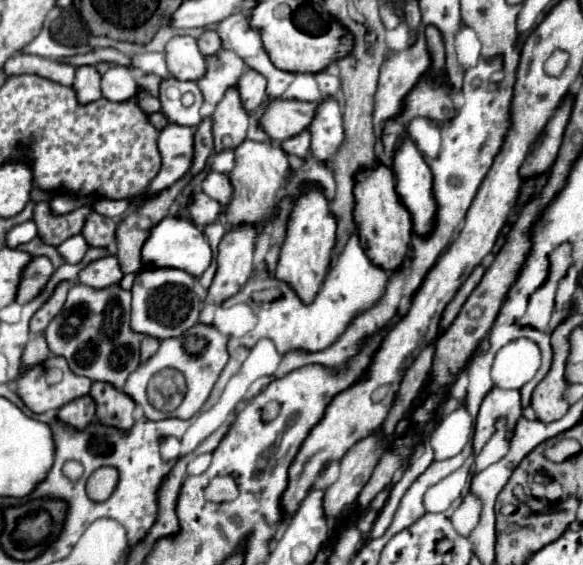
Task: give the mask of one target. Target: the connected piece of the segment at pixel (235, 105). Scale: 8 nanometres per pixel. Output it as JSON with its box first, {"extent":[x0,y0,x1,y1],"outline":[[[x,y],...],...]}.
{"extent":[212,88,248,150],"outline":[[[228,88],[224,98],[218,102],[216,112],[212,114],[214,146],[220,150],[234,150],[246,140],[248,130],[248,112],[242,106],[238,88]]]}

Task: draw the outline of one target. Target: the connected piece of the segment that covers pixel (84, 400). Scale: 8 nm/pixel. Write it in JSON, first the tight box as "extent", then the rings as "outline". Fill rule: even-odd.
{"extent":[58,394,96,428],"outline":[[[90,394],[80,396],[68,404],[64,404],[58,410],[58,418],[64,424],[80,424],[80,428],[84,428],[84,424],[88,424],[88,420],[92,420],[96,416],[96,402]]]}

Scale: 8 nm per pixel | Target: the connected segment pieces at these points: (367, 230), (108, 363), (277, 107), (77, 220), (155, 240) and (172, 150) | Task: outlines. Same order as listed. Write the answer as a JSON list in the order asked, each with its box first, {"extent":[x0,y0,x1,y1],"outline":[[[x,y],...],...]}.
[{"extent":[354,162,412,268],"outline":[[[376,162],[376,166],[370,168],[360,168],[354,174],[354,202],[354,222],[358,228],[360,246],[366,250],[366,256],[382,268],[398,268],[404,262],[406,250],[410,246],[412,220],[400,202],[392,170],[382,162]]]},{"extent":[44,284,142,388],"outline":[[[74,284],[68,290],[68,298],[64,308],[54,316],[50,326],[46,328],[44,336],[54,356],[64,356],[72,372],[96,380],[112,380],[116,388],[122,388],[130,372],[134,372],[140,364],[140,340],[142,336],[130,328],[130,290],[124,290],[120,284],[112,284],[108,288],[90,288],[86,284]]]},{"extent":[260,98,318,142],"outline":[[[272,98],[260,118],[260,126],[272,140],[282,142],[310,126],[316,114],[316,106],[318,102]]]},{"extent":[34,202,88,246],"outline":[[[36,202],[34,206],[34,222],[38,226],[38,236],[52,246],[60,246],[66,238],[80,234],[84,226],[84,216],[88,214],[88,206],[82,206],[70,214],[54,214],[48,202]]]},{"extent":[142,216,212,276],"outline":[[[166,216],[162,218],[152,230],[148,240],[142,246],[142,270],[148,268],[178,268],[192,276],[202,276],[202,272],[210,266],[212,250],[206,242],[206,236],[202,228],[198,228],[190,218],[186,216]]]},{"extent":[152,124,194,190],"outline":[[[166,124],[158,134],[158,150],[160,156],[164,156],[164,164],[158,172],[158,176],[152,180],[160,190],[172,186],[178,178],[182,178],[190,166],[192,166],[192,148],[194,140],[194,128],[190,126],[178,126],[178,124]]]}]

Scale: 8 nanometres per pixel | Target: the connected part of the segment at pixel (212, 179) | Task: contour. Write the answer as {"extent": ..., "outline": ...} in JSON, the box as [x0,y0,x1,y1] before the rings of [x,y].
{"extent":[202,172,232,206],"outline":[[[210,172],[202,182],[202,190],[222,206],[226,206],[228,200],[232,198],[232,184],[226,178],[226,174],[220,172]]]}

